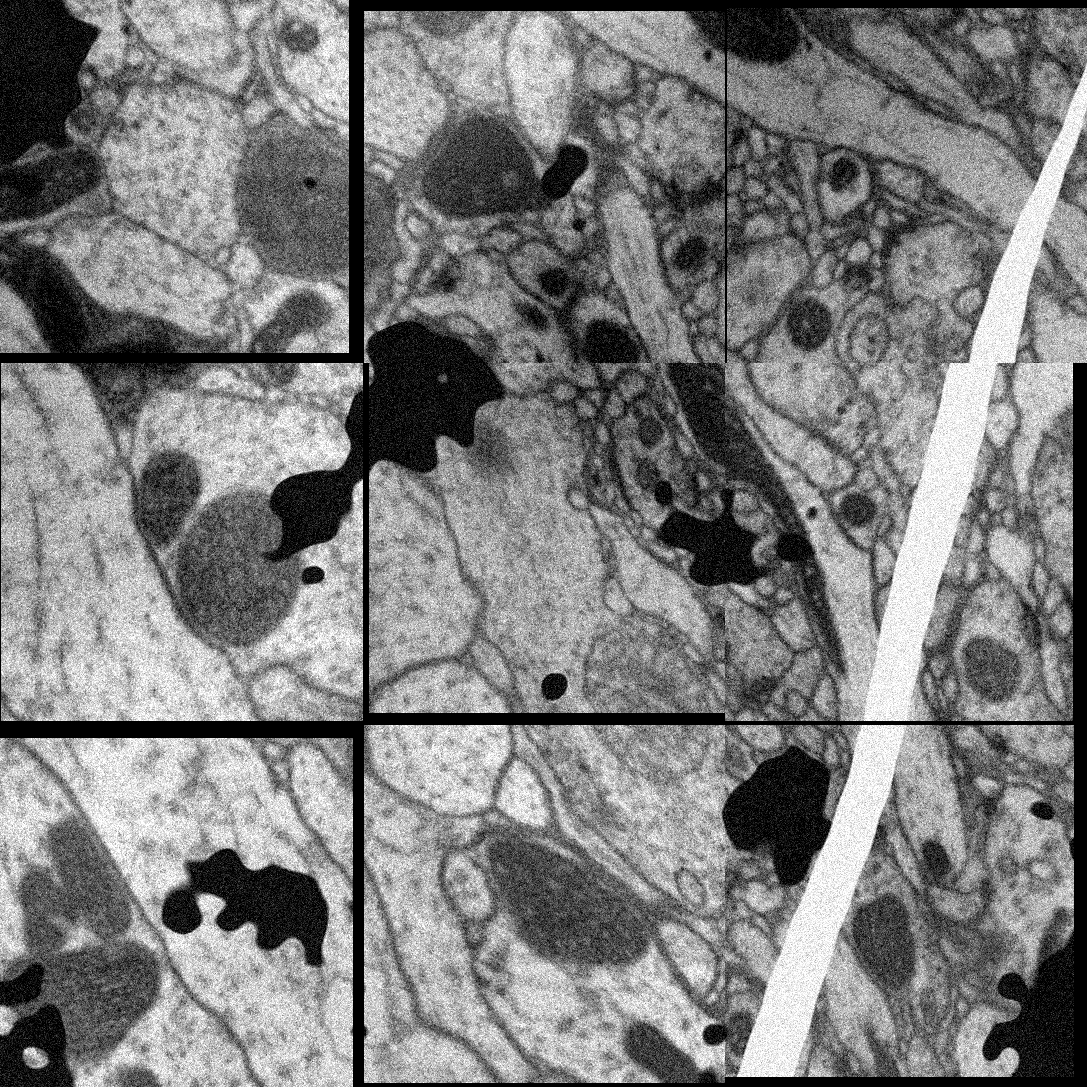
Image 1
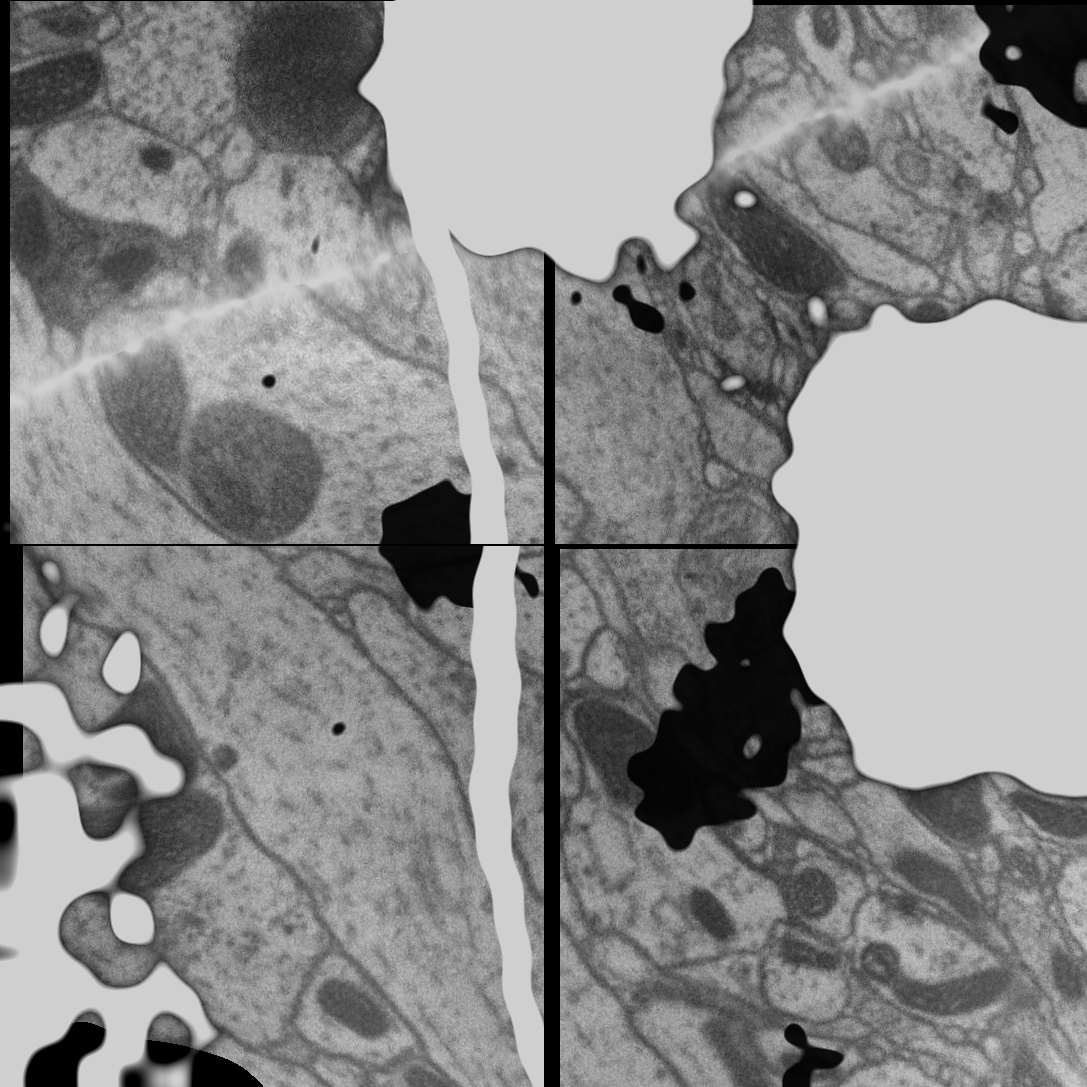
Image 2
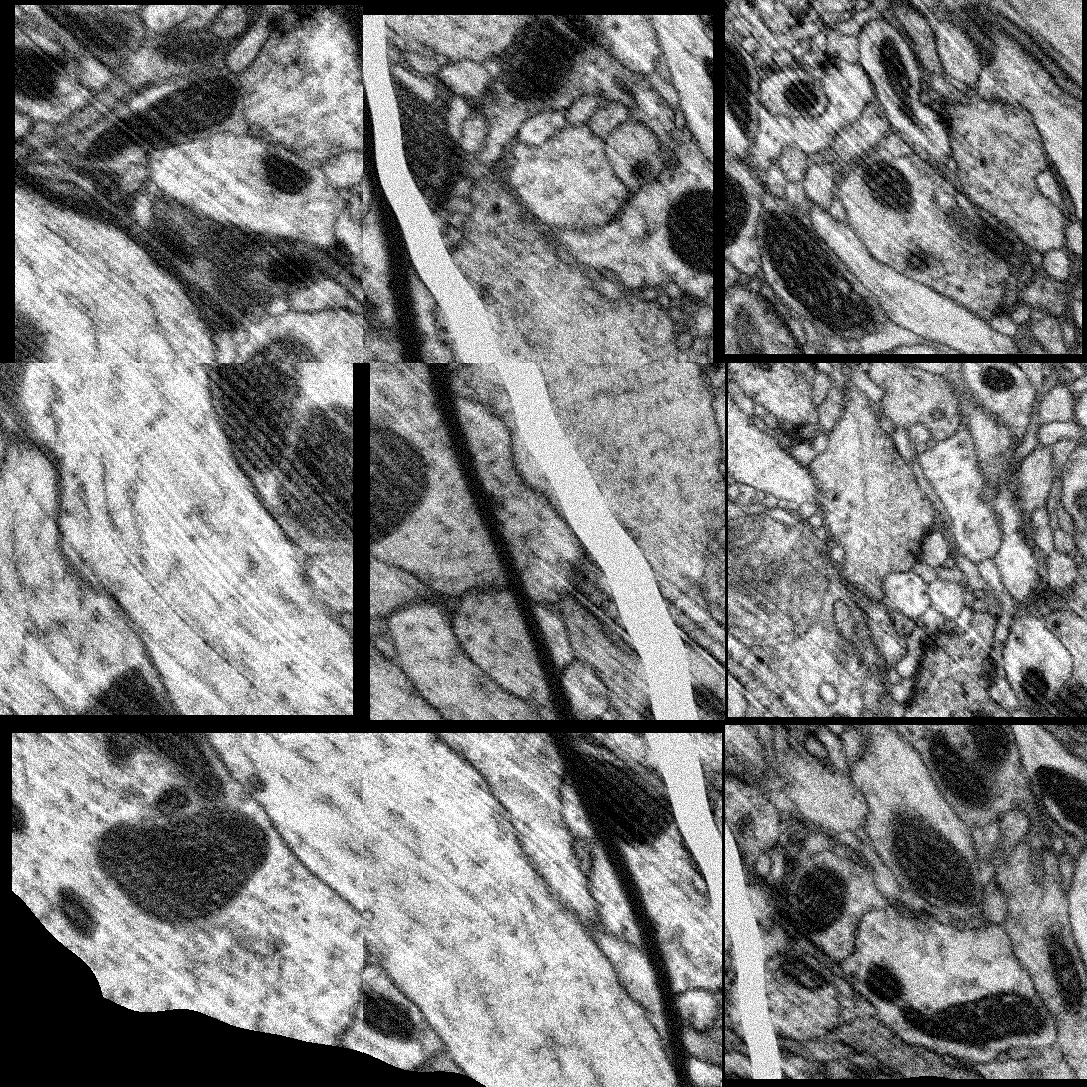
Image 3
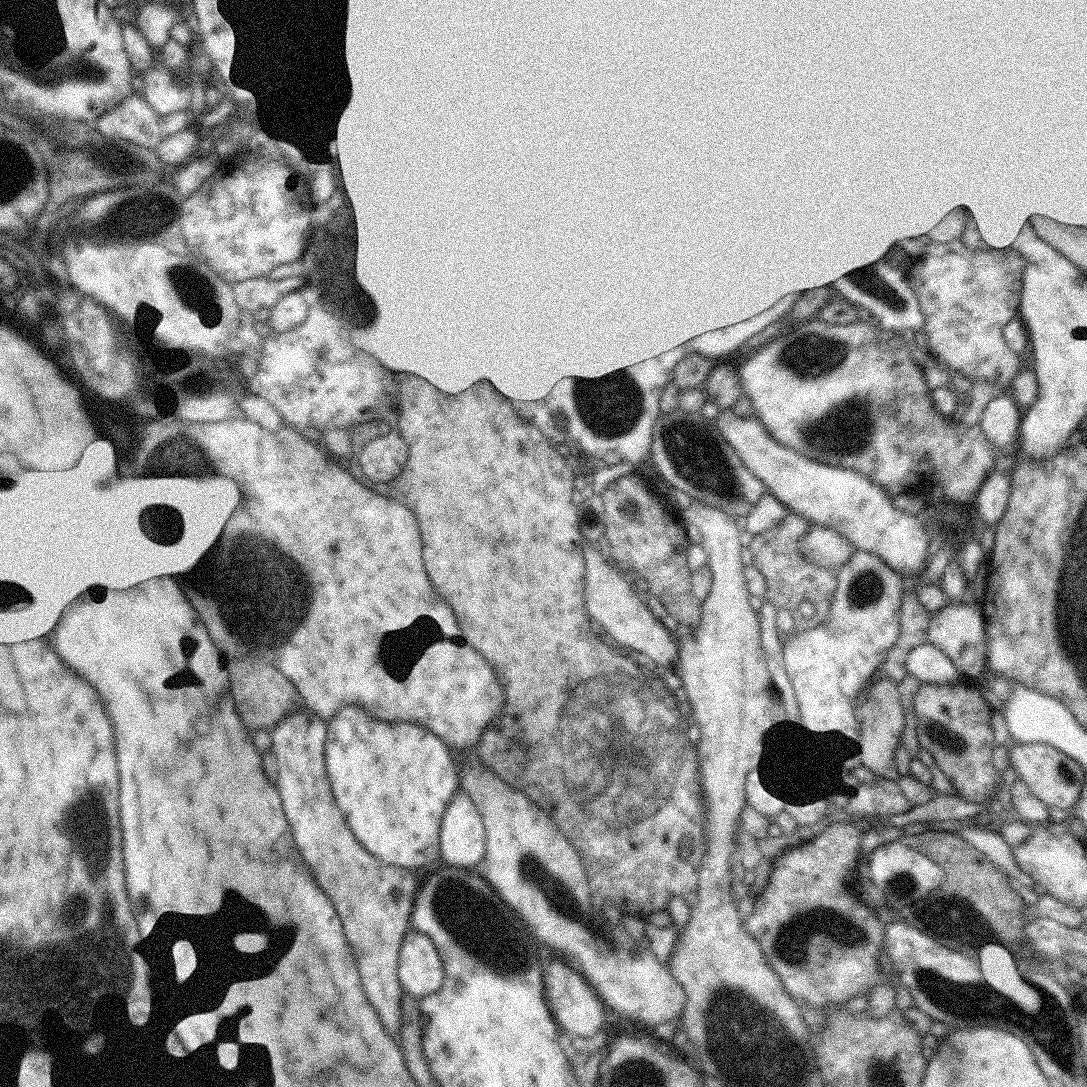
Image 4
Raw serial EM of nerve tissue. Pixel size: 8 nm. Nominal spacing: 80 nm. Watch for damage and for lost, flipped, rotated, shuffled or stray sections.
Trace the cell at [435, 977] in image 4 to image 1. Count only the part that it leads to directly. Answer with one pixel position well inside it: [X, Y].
[472, 892]

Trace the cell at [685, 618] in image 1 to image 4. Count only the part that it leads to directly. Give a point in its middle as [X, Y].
[628, 620]

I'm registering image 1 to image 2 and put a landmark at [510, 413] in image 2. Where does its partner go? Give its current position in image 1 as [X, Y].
[441, 502]

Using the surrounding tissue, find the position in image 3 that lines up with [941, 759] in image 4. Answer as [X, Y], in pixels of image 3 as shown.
[1081, 526]

